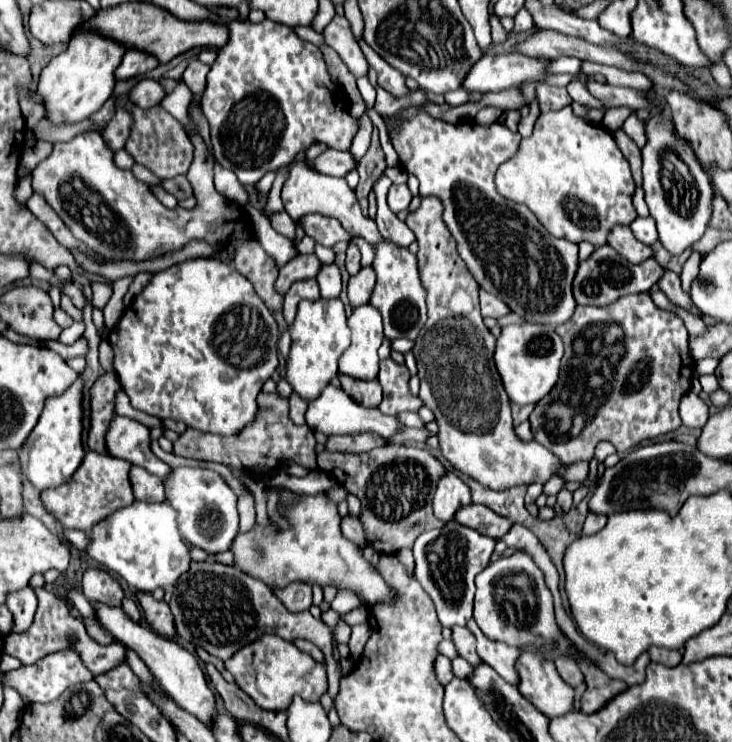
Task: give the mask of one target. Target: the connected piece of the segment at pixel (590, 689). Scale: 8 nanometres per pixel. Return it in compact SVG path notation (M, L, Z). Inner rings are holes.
M583 661L583 663L579 663L579 667L581 667L581 671L585 675L585 683L587 683L587 691L581 699L581 711L587 715L605 707L605 703L609 703L613 699L613 695L619 695L623 689L627 689L627 683L607 677L601 669L597 669L591 663Z

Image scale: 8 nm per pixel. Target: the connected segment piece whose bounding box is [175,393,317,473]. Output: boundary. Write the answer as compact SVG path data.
M261 393L259 399L259 415L255 423L249 423L239 435L211 435L197 429L187 429L175 441L175 455L193 457L199 461L217 461L223 465L233 465L237 469L255 469L255 473L269 473L279 467L285 459L295 461L307 469L317 469L315 455L315 437L307 425L295 425L289 419L287 399L281 399L277 393Z

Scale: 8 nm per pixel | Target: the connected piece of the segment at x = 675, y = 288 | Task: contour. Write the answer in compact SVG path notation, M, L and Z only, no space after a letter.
M667 271L667 273L661 277L659 287L661 287L661 291L667 295L667 299L671 299L671 303L675 303L677 307L681 307L681 309L685 309L685 311L695 313L695 317L701 317L701 313L695 311L689 295L681 289L681 281L679 281L679 275L677 275L677 273Z

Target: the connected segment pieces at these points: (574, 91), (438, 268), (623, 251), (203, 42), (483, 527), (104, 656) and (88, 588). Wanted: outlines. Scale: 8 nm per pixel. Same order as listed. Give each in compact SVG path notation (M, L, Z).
M573 79L573 81L567 85L567 91L569 91L571 99L573 99L573 101L577 101L577 103L591 105L593 109L597 109L597 107L603 107L603 105L601 105L597 99L591 99L589 91L585 89L585 83L583 83L583 81L579 81L579 79Z
M423 197L419 209L415 213L409 213L405 223L415 233L417 243L419 243L419 251L417 251L419 279L427 291L427 317L429 319L413 347L417 367L419 367L419 379L421 379L419 397L435 413L435 421L439 425L439 443L441 443L443 457L453 465L453 469L469 475L471 479L475 479L477 483L481 483L483 487L493 489L493 491L505 491L515 485L547 483L547 479L553 473L559 473L565 481L583 483L589 477L587 461L573 463L569 467L559 469L561 463L559 463L559 459L555 459L555 455L551 451L547 451L537 441L521 441L515 435L515 429L511 423L509 397L501 385L501 379L499 379L495 363L493 363L495 337L483 325L483 319L479 313L479 285L475 283L473 275L467 271L463 259L459 259L455 239L451 239L451 233L443 225L441 213L443 213L443 205L437 197Z
M619 225L619 227L615 227L615 229L611 231L611 235L609 235L609 245L611 245L621 257L625 257L625 259L631 261L631 263L641 263L641 261L653 257L651 247L639 243L639 241L635 239L635 235L631 235L631 229L629 229L629 227L623 227L623 225Z
M135 1L135 3L121 3L111 9L99 9L97 15L89 21L85 21L81 27L95 29L103 35L111 35L117 41L123 41L127 47L147 51L155 55L161 63L171 61L173 57L193 49L193 47L223 47L229 39L227 23L187 23L181 19L175 19L169 11L159 9L157 5L149 1Z
M467 505L467 507L461 507L457 513L455 513L455 519L465 525L465 527L471 527L475 531L479 531L481 535L487 535L495 541L499 541L511 527L513 527L513 521L493 513L489 507L485 505Z
M35 589L35 593L37 593L37 599L39 599L35 621L25 633L7 635L5 645L3 645L5 653L21 659L21 663L35 663L35 661L43 659L45 655L51 655L51 653L57 653L57 651L63 651L67 647L71 647L83 659L83 665L93 675L101 675L101 673L109 671L111 667L115 667L119 663L125 663L125 649L119 643L99 645L97 641L93 641L87 635L85 625L69 613L69 607L67 607L67 603L63 599L55 597L53 593L49 593L45 589Z
M87 569L83 575L83 595L93 603L121 607L123 589L107 571Z

